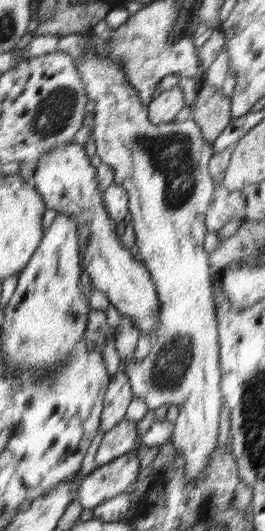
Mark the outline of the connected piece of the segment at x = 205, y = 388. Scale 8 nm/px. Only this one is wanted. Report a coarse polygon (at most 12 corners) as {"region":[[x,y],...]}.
{"region":[[110,59],[74,65],[101,163],[160,304],[126,375],[179,407],[184,480],[218,446],[204,220],[214,154],[192,116],[149,122]]}

